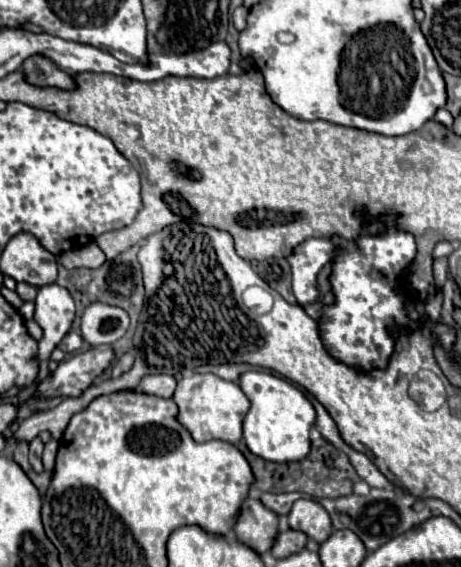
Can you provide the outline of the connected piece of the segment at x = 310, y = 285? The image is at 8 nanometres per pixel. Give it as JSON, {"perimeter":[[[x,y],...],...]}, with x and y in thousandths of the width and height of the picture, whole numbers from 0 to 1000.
{"perimeter":[[[668,420],[625,455],[633,469],[633,515],[651,540],[690,529],[690,480],[729,455],[733,434],[716,423]]]}

